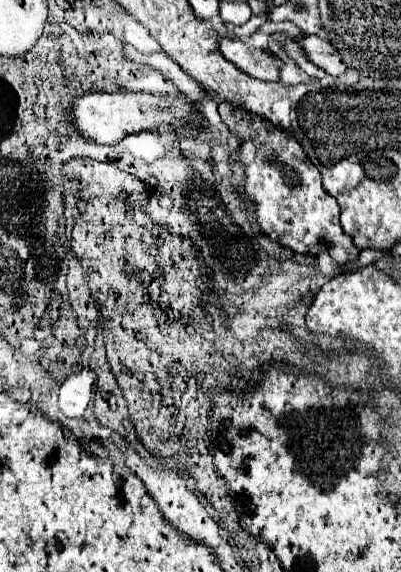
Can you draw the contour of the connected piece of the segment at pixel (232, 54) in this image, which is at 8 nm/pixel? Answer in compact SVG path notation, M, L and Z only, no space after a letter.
M220 38L218 48L220 48L220 54L228 62L232 62L238 70L242 70L244 74L258 78L258 80L264 80L264 82L278 80L276 62L268 52L256 50L240 40L230 40L230 38Z

